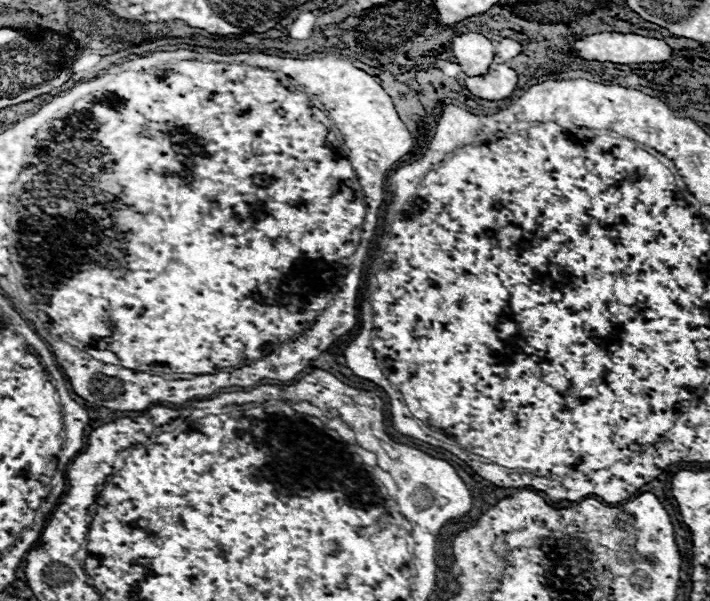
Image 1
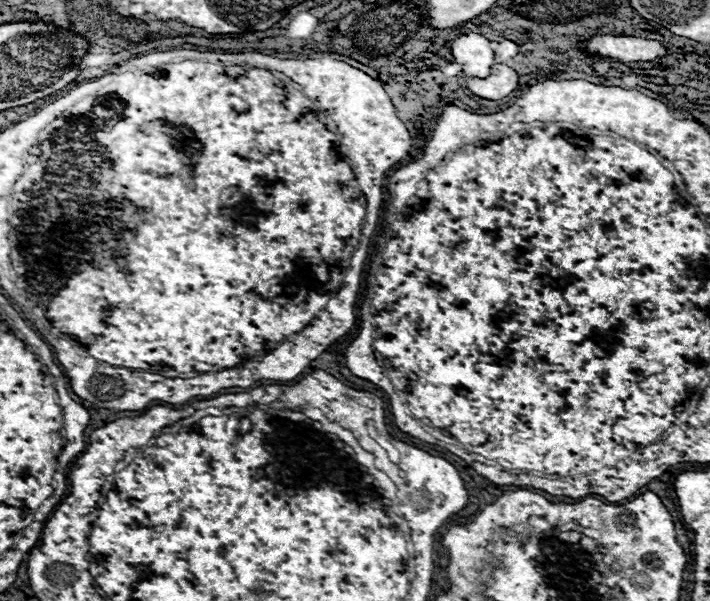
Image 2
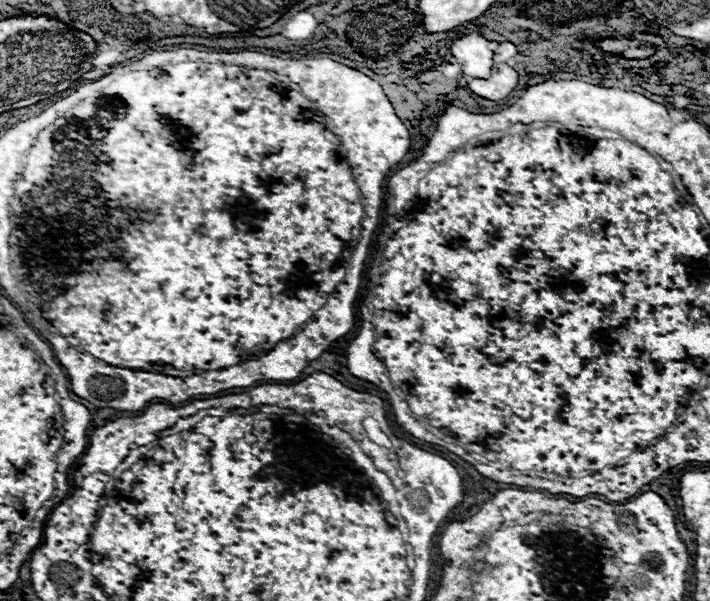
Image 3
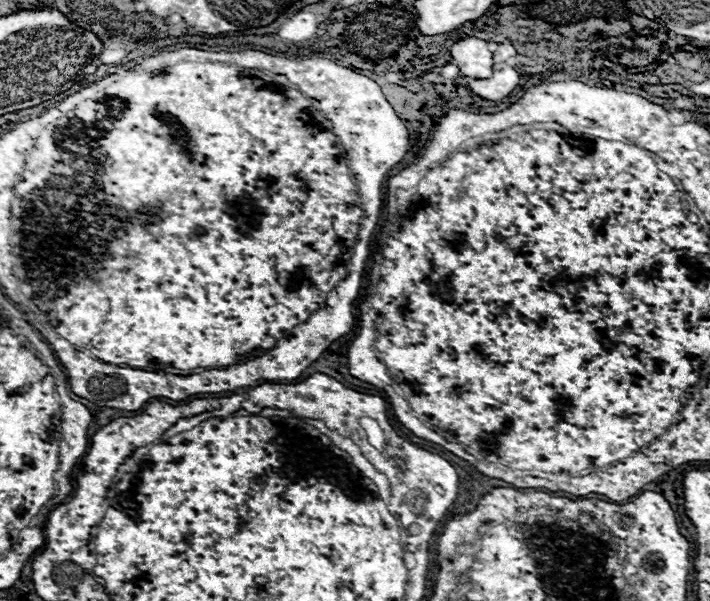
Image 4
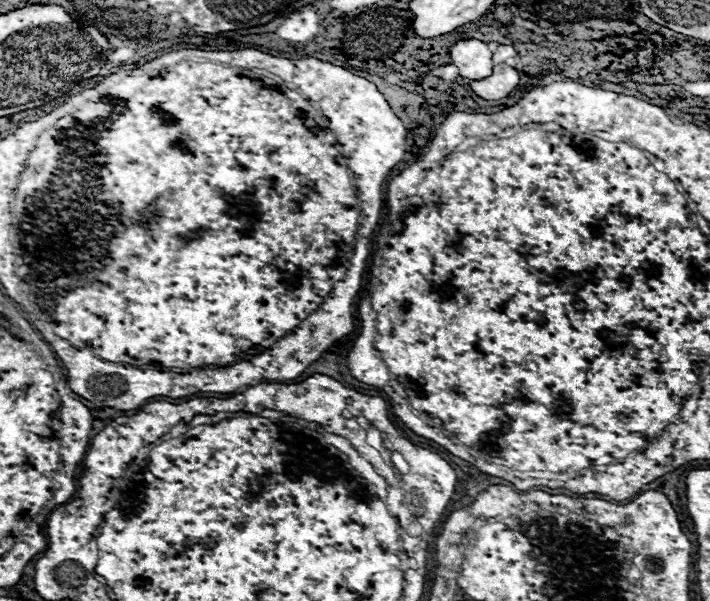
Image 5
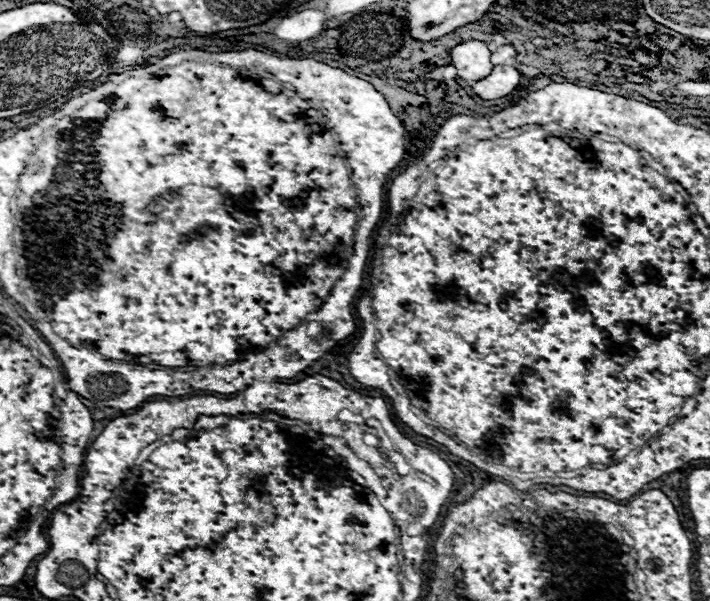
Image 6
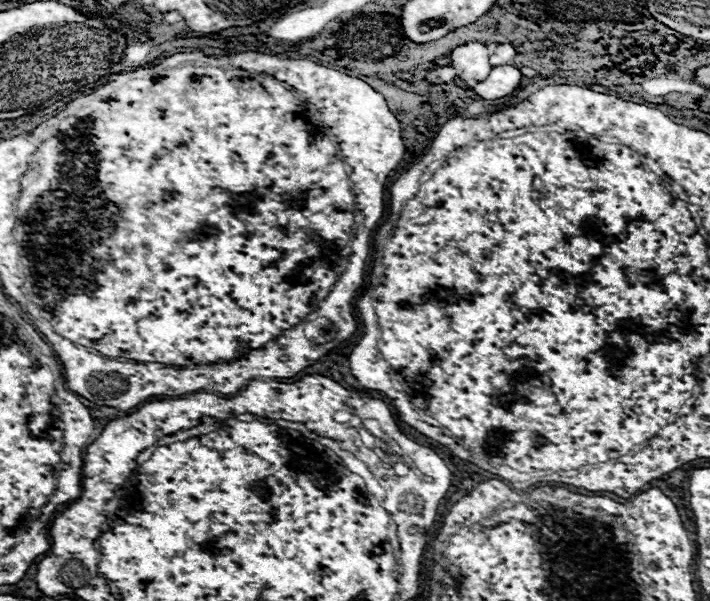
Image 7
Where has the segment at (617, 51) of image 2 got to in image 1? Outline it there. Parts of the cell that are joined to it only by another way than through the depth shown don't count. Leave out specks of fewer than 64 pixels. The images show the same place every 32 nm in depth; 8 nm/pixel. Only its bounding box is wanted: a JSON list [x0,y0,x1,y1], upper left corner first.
[574,34,672,64]

